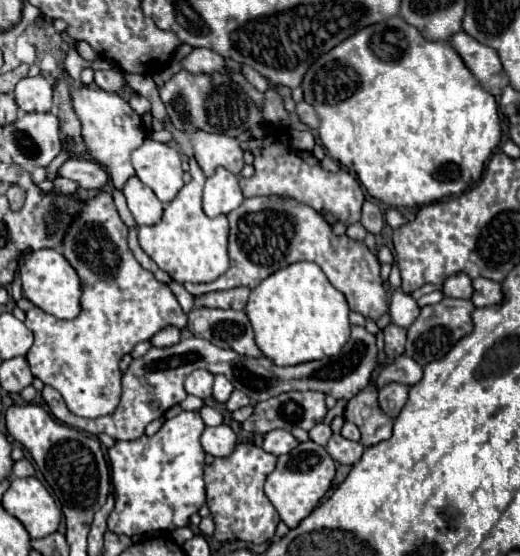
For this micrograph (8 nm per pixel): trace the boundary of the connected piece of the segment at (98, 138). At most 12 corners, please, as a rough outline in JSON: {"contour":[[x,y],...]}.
{"contour":[[73,89],[91,159],[117,189],[147,137],[117,93]]}

